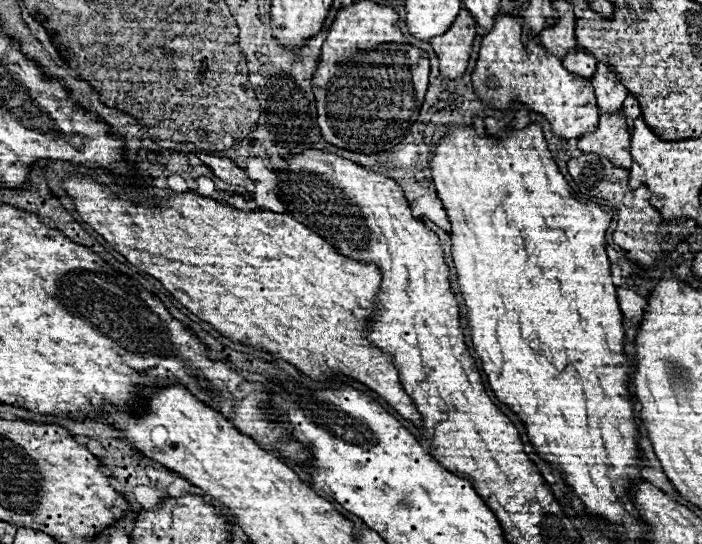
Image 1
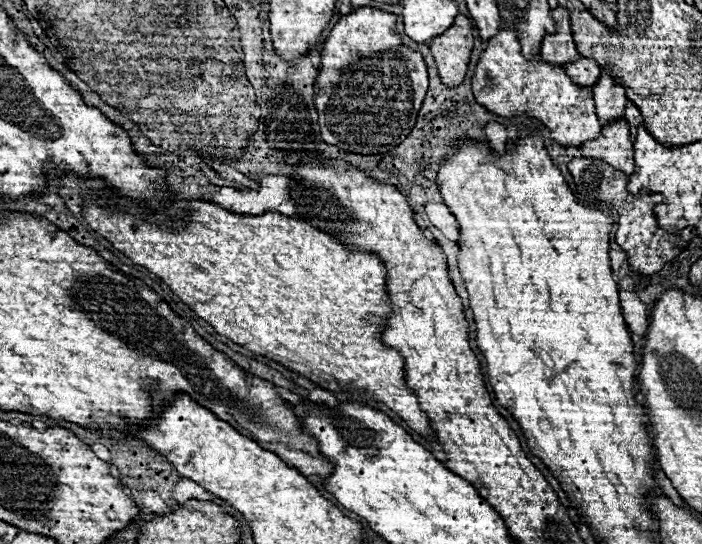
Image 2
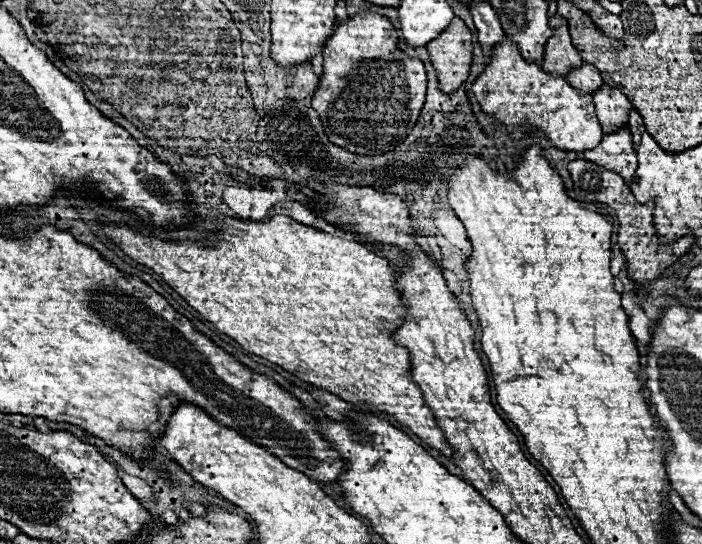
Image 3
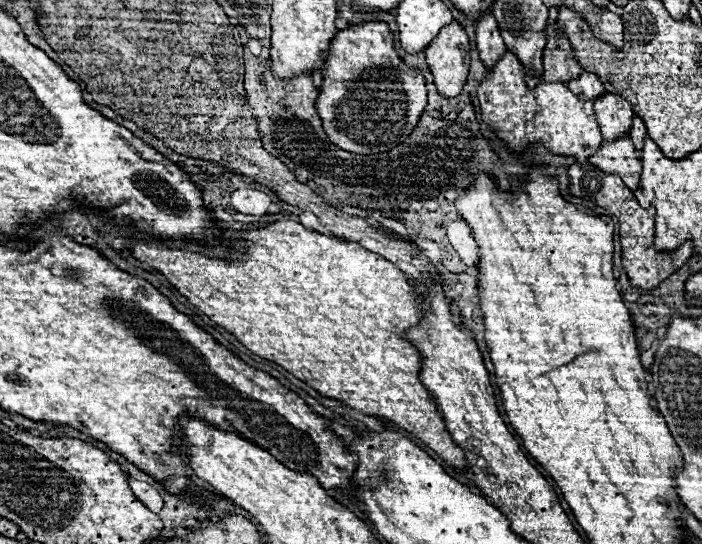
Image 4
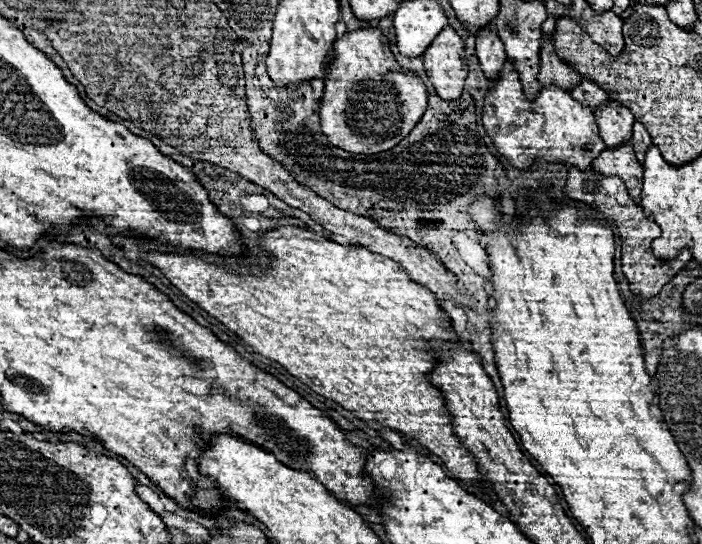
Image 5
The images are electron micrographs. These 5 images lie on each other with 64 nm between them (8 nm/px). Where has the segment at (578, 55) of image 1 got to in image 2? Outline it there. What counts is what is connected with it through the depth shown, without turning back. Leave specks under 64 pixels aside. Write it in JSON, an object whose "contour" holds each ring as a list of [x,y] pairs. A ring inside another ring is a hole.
{"contour":[[[578,58],[574,62],[568,62],[564,64],[564,70],[580,86],[592,86],[600,78],[600,66],[590,58]]]}

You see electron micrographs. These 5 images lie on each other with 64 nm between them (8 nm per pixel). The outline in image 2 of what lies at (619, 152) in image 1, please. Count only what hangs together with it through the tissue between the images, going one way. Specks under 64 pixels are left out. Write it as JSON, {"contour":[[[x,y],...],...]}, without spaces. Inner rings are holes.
{"contour":[[[626,120],[608,122],[608,126],[602,126],[602,132],[598,138],[584,142],[580,146],[582,156],[600,158],[630,176],[634,170],[634,150],[632,150],[628,128],[630,126]]]}

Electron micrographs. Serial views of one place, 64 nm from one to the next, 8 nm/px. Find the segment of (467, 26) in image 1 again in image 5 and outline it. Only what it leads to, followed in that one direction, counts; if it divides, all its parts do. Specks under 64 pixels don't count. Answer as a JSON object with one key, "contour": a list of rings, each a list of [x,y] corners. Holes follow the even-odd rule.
{"contour":[[[444,26],[422,58],[438,96],[442,100],[458,100],[468,74],[464,38],[452,26]]]}

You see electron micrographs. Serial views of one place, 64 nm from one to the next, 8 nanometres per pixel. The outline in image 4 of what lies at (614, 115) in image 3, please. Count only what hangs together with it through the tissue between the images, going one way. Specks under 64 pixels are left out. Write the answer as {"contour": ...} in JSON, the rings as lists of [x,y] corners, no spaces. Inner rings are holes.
{"contour":[[[610,92],[598,96],[594,100],[594,110],[604,140],[616,140],[618,136],[628,134],[634,112],[630,102],[626,102],[622,96]]]}

